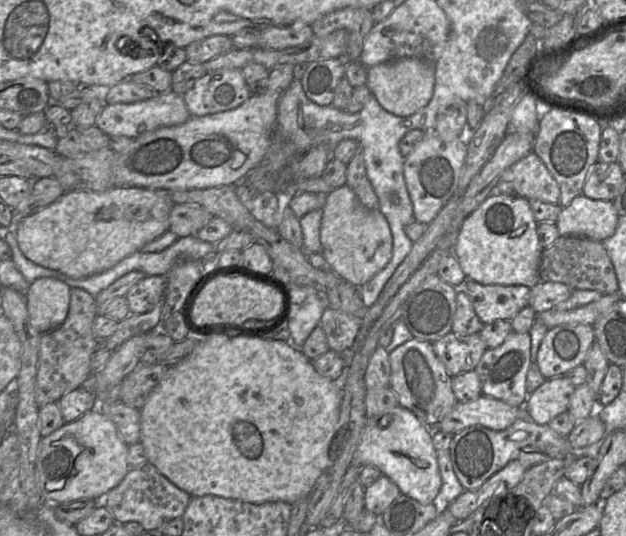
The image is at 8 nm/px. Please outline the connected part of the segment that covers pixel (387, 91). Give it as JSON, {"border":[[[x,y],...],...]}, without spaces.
{"border":[[[416,57],[384,62],[367,69],[366,85],[387,112],[399,117],[407,117],[430,102],[434,92],[435,68],[435,62]]]}

